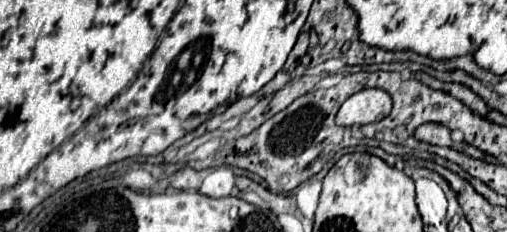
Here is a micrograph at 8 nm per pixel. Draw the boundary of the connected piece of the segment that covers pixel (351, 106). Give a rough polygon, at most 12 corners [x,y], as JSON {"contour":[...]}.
{"contour":[[365,88],[343,102],[337,126],[363,126],[391,112],[385,90]]}

